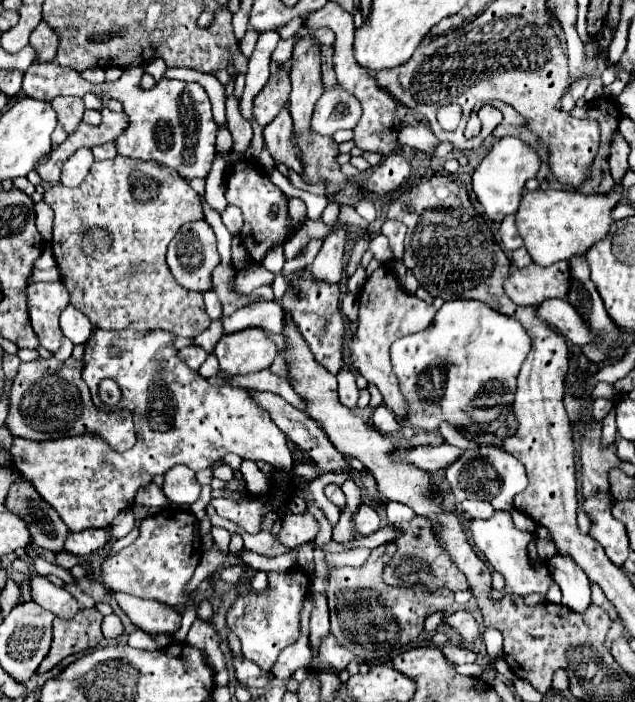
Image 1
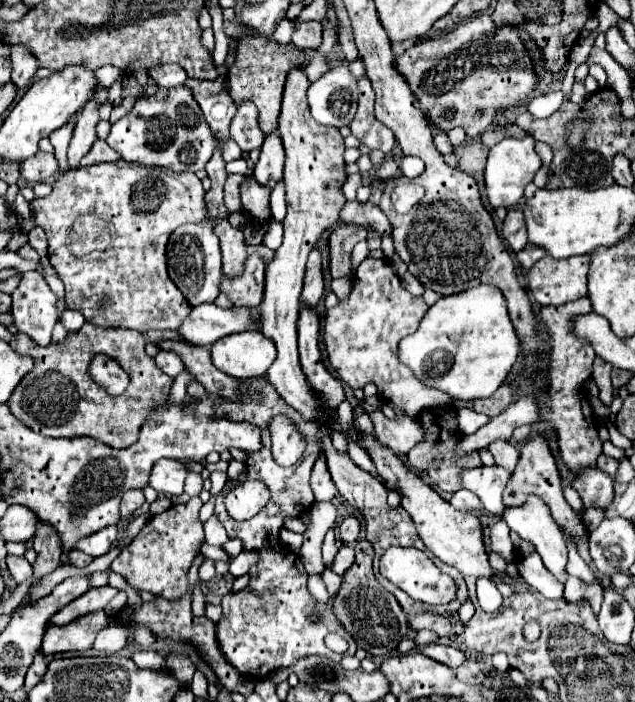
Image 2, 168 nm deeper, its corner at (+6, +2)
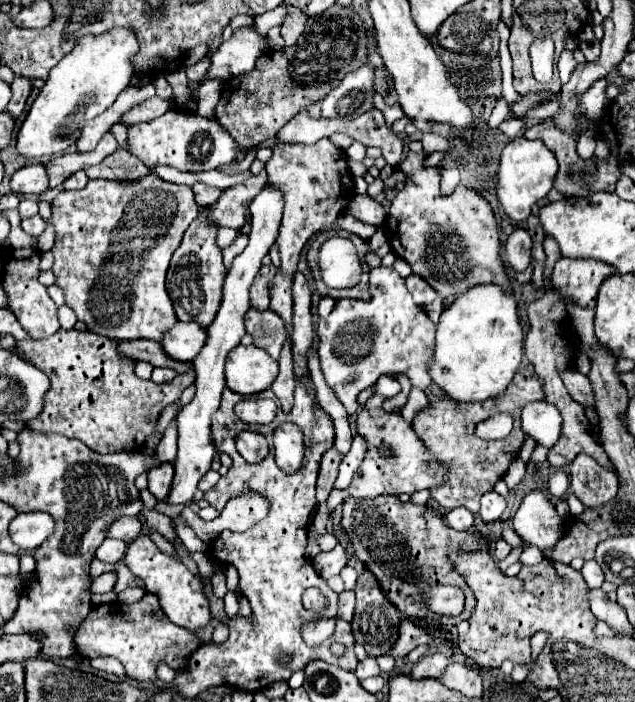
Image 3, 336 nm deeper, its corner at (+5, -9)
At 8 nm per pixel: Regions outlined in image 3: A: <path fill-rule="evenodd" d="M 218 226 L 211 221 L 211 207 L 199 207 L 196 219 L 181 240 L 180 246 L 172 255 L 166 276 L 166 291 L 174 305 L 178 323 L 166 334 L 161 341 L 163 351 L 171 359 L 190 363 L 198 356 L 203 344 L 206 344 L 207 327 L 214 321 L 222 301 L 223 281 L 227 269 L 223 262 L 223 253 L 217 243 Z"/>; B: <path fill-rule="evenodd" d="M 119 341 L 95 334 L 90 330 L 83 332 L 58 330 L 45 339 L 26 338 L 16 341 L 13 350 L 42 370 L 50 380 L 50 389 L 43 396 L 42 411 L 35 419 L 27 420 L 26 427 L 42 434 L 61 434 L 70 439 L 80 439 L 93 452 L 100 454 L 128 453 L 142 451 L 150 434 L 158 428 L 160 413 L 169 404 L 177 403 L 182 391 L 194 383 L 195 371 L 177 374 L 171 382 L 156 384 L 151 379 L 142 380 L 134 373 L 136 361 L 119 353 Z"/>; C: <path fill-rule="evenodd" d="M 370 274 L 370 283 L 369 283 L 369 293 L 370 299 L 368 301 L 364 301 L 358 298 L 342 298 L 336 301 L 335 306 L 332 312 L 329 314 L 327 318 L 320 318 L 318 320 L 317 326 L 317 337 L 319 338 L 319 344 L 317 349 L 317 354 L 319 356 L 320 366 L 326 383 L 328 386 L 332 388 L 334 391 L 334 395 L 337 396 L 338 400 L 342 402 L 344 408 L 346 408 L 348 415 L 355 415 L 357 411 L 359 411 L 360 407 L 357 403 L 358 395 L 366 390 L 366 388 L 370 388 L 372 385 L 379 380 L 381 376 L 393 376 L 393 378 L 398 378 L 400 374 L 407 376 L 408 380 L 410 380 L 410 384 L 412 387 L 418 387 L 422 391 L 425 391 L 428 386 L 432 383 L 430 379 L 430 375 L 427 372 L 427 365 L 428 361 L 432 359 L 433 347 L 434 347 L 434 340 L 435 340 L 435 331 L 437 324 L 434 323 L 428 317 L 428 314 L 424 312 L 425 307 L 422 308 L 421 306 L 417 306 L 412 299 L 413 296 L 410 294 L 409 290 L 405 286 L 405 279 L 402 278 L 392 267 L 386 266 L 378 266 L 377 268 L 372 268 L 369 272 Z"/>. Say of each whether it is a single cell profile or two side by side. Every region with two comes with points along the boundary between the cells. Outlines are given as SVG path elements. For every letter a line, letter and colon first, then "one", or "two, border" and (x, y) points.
A: two, border (178, 321), (193, 321), (206, 327)
B: one
C: one

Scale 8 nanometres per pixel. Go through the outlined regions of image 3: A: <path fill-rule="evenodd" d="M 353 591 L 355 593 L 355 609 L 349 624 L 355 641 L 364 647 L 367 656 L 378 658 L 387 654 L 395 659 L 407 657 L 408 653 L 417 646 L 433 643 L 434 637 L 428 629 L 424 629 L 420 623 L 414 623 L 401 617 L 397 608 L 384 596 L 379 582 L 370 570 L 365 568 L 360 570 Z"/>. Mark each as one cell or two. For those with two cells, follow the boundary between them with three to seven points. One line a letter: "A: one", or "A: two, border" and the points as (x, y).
A: two, border (402, 618), (398, 624), (397, 639), (390, 649), (391, 654)

